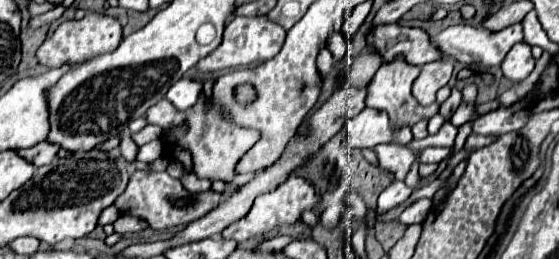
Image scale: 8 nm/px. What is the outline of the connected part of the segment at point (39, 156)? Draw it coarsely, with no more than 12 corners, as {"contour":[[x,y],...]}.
{"contour":[[42,140],[36,146],[18,150],[34,166],[50,164],[56,158],[58,144]]}

